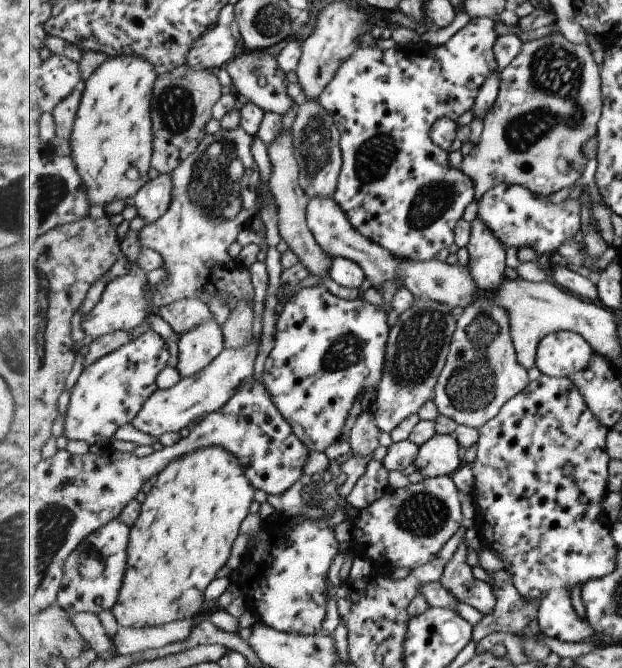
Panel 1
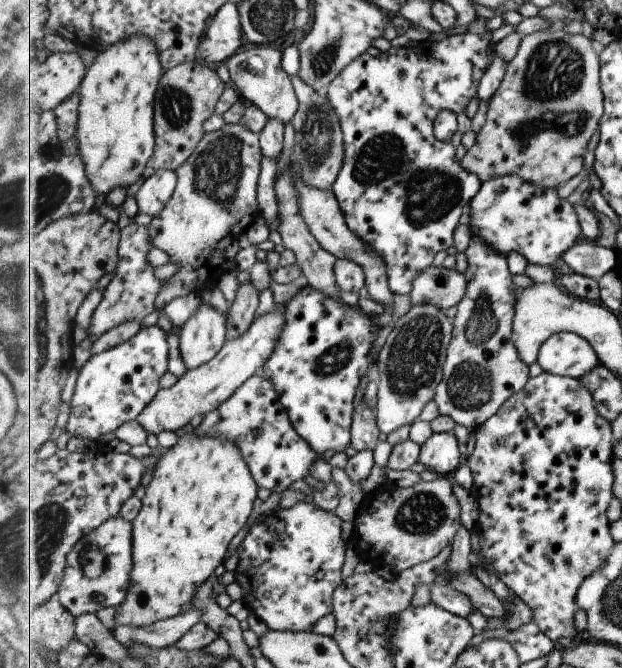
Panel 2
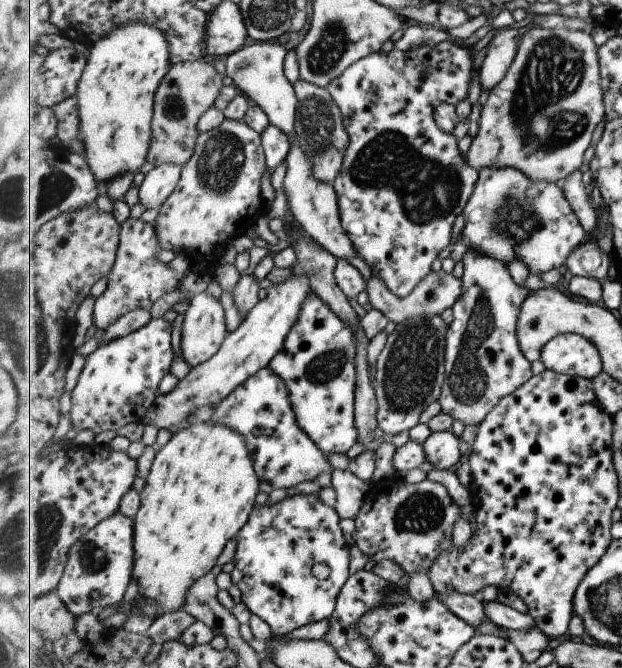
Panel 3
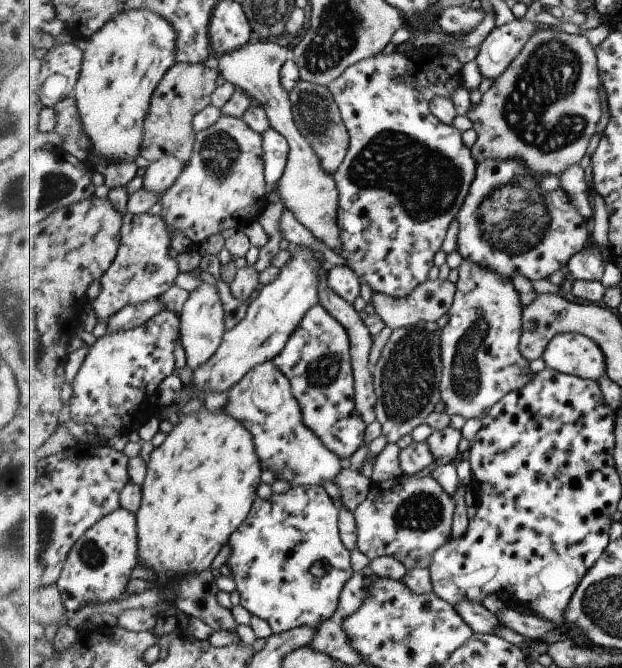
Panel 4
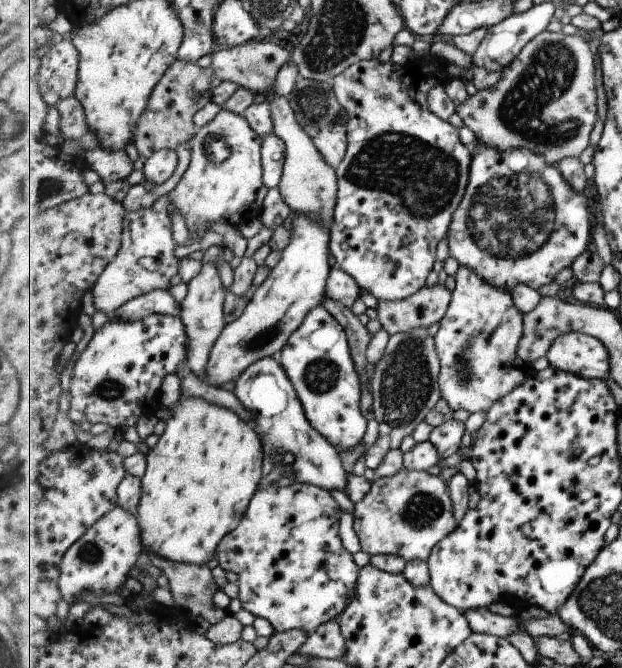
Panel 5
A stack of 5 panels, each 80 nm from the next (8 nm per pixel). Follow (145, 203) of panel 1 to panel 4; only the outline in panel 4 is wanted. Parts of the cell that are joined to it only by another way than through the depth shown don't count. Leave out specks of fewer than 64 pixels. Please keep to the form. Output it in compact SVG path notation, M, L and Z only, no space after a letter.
M167 155L152 162L143 176L143 188L155 196L162 197L181 176L186 164L177 157Z

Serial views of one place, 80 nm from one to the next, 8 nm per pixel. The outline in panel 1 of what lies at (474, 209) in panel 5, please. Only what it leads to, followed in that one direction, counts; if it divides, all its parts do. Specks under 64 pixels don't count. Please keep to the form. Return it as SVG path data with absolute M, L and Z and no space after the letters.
M501 183L489 189L479 201L479 214L506 246L530 247L537 256L549 256L573 238L579 238L581 230L581 203L587 204L581 194L570 196L560 203L540 197L526 186Z

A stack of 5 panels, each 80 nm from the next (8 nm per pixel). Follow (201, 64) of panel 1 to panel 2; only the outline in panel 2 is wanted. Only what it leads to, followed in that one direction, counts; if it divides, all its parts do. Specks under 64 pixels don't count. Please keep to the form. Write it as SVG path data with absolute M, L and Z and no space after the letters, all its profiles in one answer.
M229 1L209 22L206 36L199 45L198 60L205 64L225 64L241 48L243 35L239 7Z

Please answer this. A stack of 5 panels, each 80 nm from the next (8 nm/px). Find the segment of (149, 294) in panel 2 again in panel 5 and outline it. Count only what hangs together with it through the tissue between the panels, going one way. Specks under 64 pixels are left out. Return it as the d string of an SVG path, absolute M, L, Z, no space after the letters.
M144 208L128 212L124 218L123 245L118 256L111 261L97 284L91 290L96 310L111 317L129 301L149 294L154 290L165 290L171 287L171 280L179 272L180 259L175 256L175 240L171 232L169 212L155 212L153 208Z

